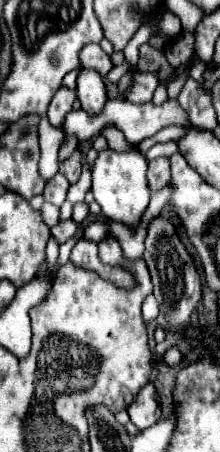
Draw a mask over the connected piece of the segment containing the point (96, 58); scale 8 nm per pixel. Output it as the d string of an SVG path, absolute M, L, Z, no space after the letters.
M86 45L82 51L80 51L80 65L84 69L94 69L98 71L102 77L106 77L106 73L112 69L112 61L110 57L102 51L100 45Z

